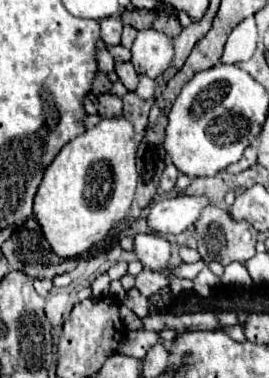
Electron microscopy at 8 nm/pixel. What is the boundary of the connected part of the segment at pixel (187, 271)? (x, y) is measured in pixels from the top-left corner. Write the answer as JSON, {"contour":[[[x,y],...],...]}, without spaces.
{"contour":[[[203,260],[195,262],[195,264],[179,264],[177,268],[171,268],[169,274],[171,274],[171,276],[177,276],[177,278],[189,278],[189,280],[193,280],[203,266],[205,266]]]}

